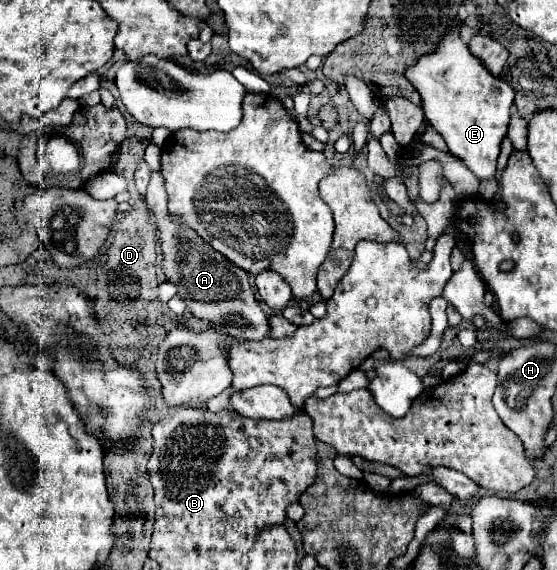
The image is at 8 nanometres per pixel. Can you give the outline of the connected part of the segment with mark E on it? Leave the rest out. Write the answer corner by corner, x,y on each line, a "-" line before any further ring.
459,28
457,32
449,32
435,52
425,54
409,68
407,78
421,94
425,118
443,136
449,152
479,180
493,180
501,142
509,128
509,108
515,98
513,88
473,58
467,44
459,38

